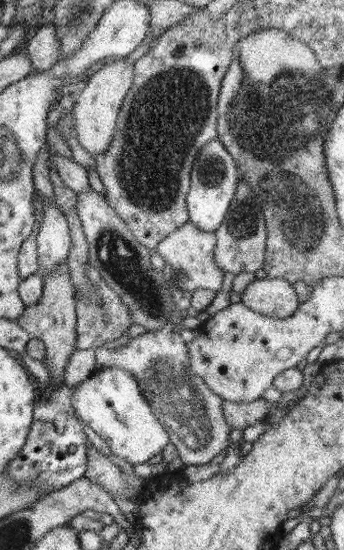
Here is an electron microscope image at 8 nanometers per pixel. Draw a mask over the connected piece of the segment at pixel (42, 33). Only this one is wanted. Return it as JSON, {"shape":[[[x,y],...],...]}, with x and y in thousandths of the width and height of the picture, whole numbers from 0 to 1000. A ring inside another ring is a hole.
{"shape":[[[154,44],[113,45],[90,56],[76,76],[76,93],[99,131],[140,129],[174,109],[180,85]]]}

